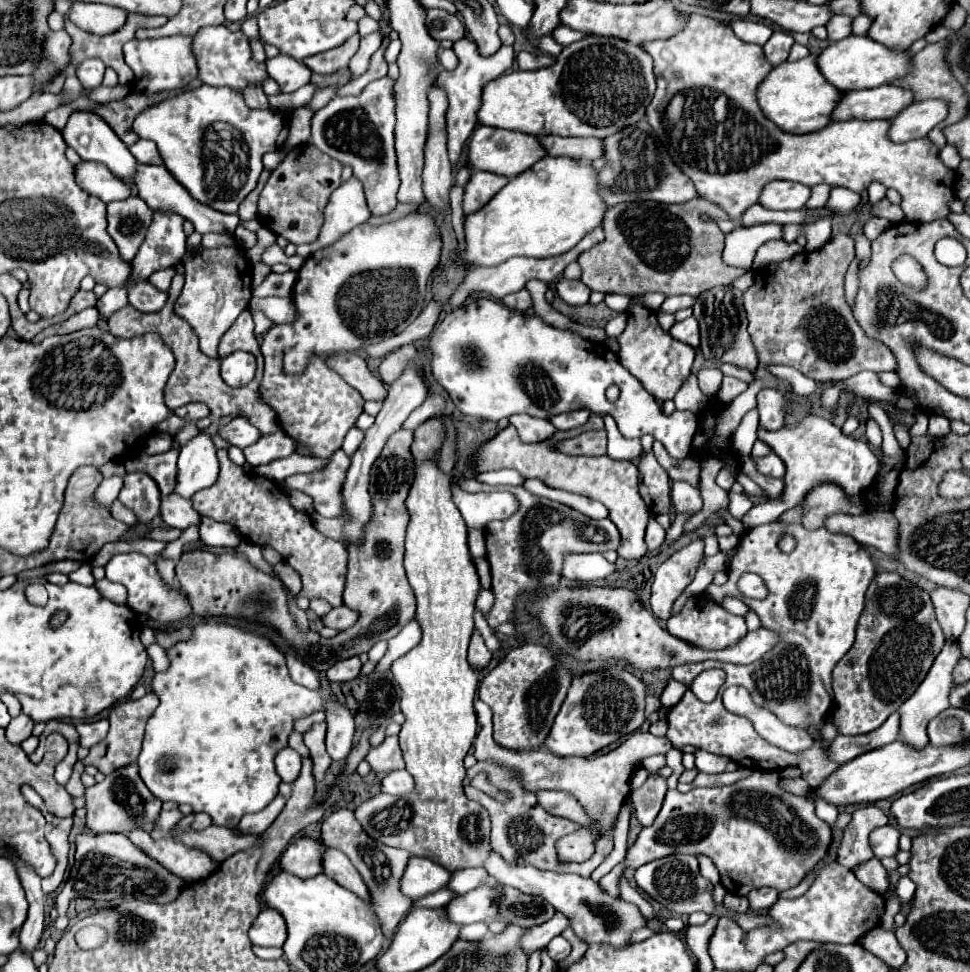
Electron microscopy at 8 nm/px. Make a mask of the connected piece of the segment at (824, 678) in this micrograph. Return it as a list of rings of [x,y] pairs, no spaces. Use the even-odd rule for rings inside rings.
[[[768,523],[768,525],[758,525],[754,529],[748,529],[742,535],[742,541],[736,549],[736,553],[730,559],[730,567],[728,567],[728,581],[722,586],[711,584],[706,587],[704,594],[708,600],[717,604],[721,603],[721,599],[725,595],[741,599],[748,605],[754,607],[754,611],[758,613],[762,627],[777,631],[782,635],[782,641],[766,653],[764,659],[758,659],[750,665],[734,665],[734,663],[720,663],[720,661],[702,661],[702,663],[686,663],[680,667],[672,669],[672,677],[680,683],[684,683],[686,687],[692,685],[694,677],[700,671],[718,667],[726,671],[726,683],[728,685],[742,685],[752,693],[754,703],[764,705],[766,709],[770,709],[774,715],[778,715],[786,725],[798,725],[798,727],[810,727],[810,725],[818,725],[826,719],[830,707],[832,707],[832,671],[834,665],[848,653],[848,649],[854,643],[854,635],[856,635],[856,623],[858,617],[864,609],[864,595],[876,575],[876,565],[872,561],[872,555],[868,551],[862,549],[862,545],[858,541],[852,541],[854,537],[850,535],[842,535],[842,533],[830,533],[828,529],[820,527],[820,529],[804,529],[800,523]],[[784,533],[792,533],[798,539],[798,547],[792,553],[782,553],[778,549],[778,539]],[[742,573],[758,573],[768,587],[768,597],[758,601],[758,599],[746,599],[743,597],[736,581],[740,579]],[[740,669],[790,669],[796,673],[740,673]]]

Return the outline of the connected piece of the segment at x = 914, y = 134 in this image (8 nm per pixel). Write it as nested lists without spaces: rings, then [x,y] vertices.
[[[930,99],[930,101],[914,103],[906,107],[902,113],[898,113],[898,117],[892,119],[890,139],[896,143],[904,143],[910,139],[924,137],[946,117],[948,117],[946,101]]]

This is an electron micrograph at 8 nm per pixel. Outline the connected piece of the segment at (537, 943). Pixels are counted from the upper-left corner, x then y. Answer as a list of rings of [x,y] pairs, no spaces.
[[[556,913],[550,921],[546,921],[542,925],[536,925],[534,929],[528,929],[528,933],[520,939],[520,945],[530,955],[536,949],[546,947],[550,943],[550,939],[560,935],[566,927],[570,927],[570,919],[566,915],[562,915],[562,913]]]

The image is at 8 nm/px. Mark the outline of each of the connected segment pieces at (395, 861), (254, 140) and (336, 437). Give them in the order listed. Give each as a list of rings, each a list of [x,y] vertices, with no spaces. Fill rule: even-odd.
[[[342,809],[322,821],[322,841],[328,847],[336,847],[336,849],[344,851],[348,855],[348,859],[352,861],[352,865],[356,867],[356,871],[362,875],[362,879],[366,881],[366,887],[370,889],[370,905],[374,907],[374,913],[378,915],[378,919],[382,923],[384,935],[390,939],[394,935],[398,923],[412,909],[412,899],[400,891],[400,879],[406,869],[406,859],[410,859],[410,853],[406,853],[404,849],[386,847],[382,843],[376,843],[362,831],[362,825],[354,819],[354,813],[342,811]]]
[[[200,85],[144,109],[134,119],[134,131],[158,145],[166,169],[196,201],[222,213],[238,213],[238,205],[258,183],[262,155],[282,147],[288,123],[278,111],[248,109],[242,95],[228,87]]]
[[[275,324],[264,335],[262,355],[266,369],[260,385],[262,399],[276,411],[282,429],[294,439],[294,443],[310,447],[316,457],[330,457],[342,447],[344,435],[364,411],[364,399],[336,371],[332,371],[322,357],[312,357],[302,375],[286,375],[282,371],[282,359],[288,345],[294,345],[294,329],[290,324]]]

